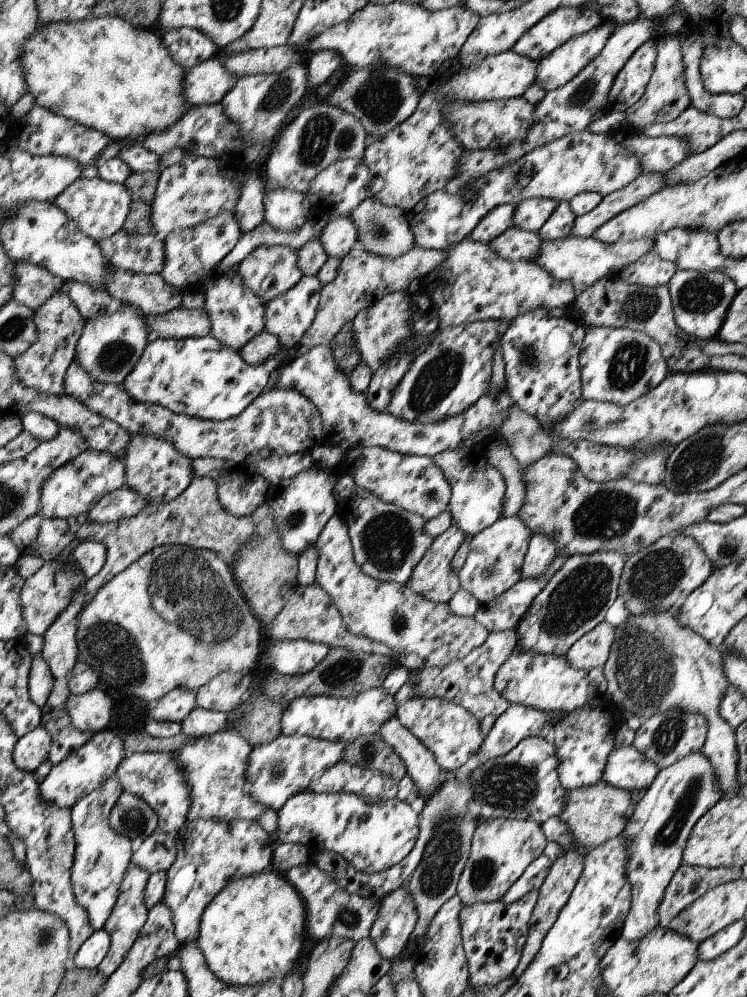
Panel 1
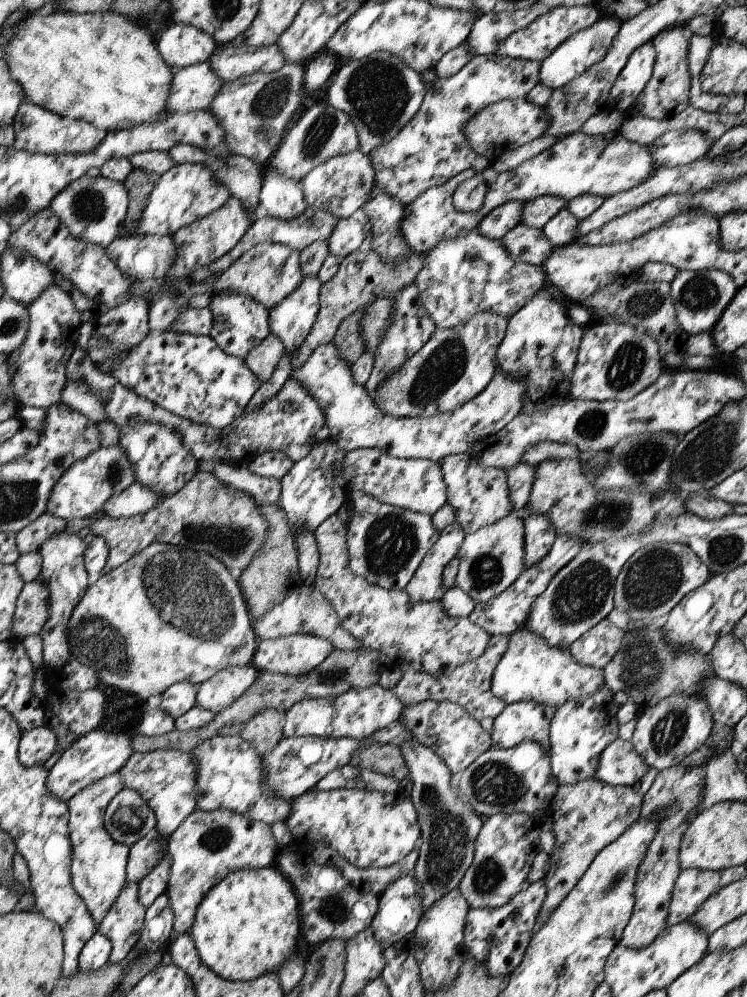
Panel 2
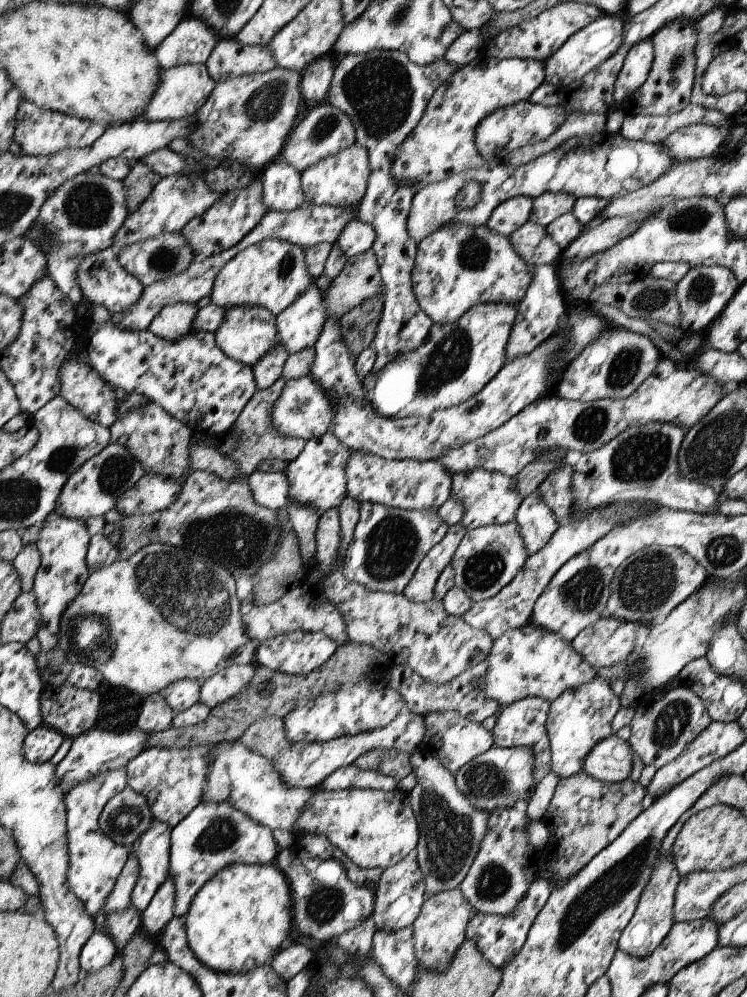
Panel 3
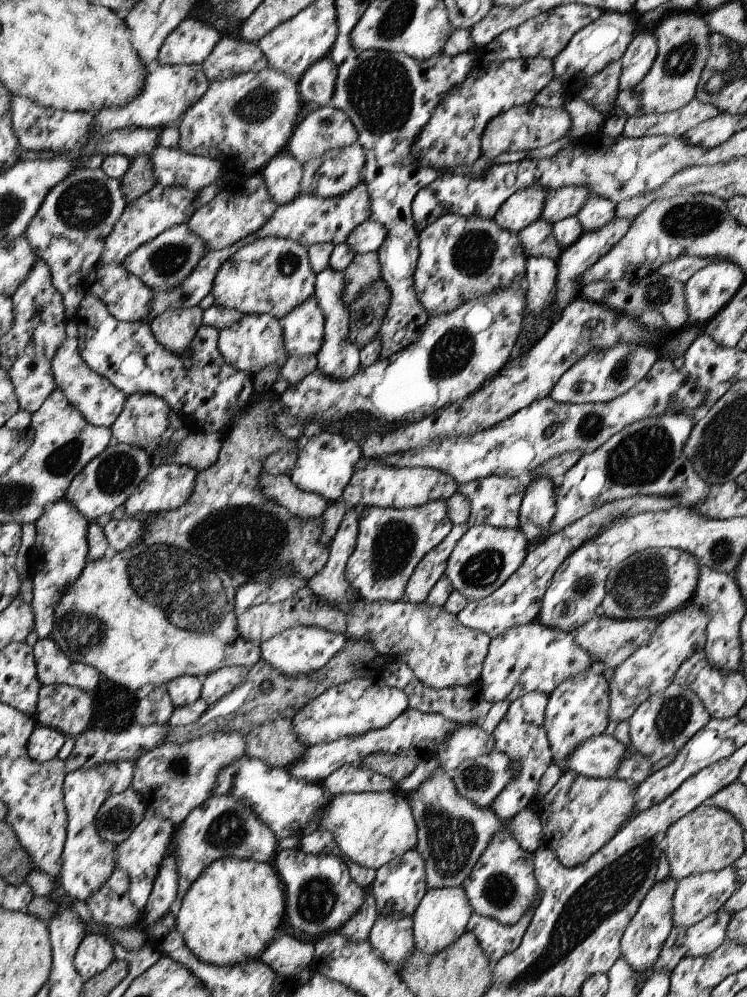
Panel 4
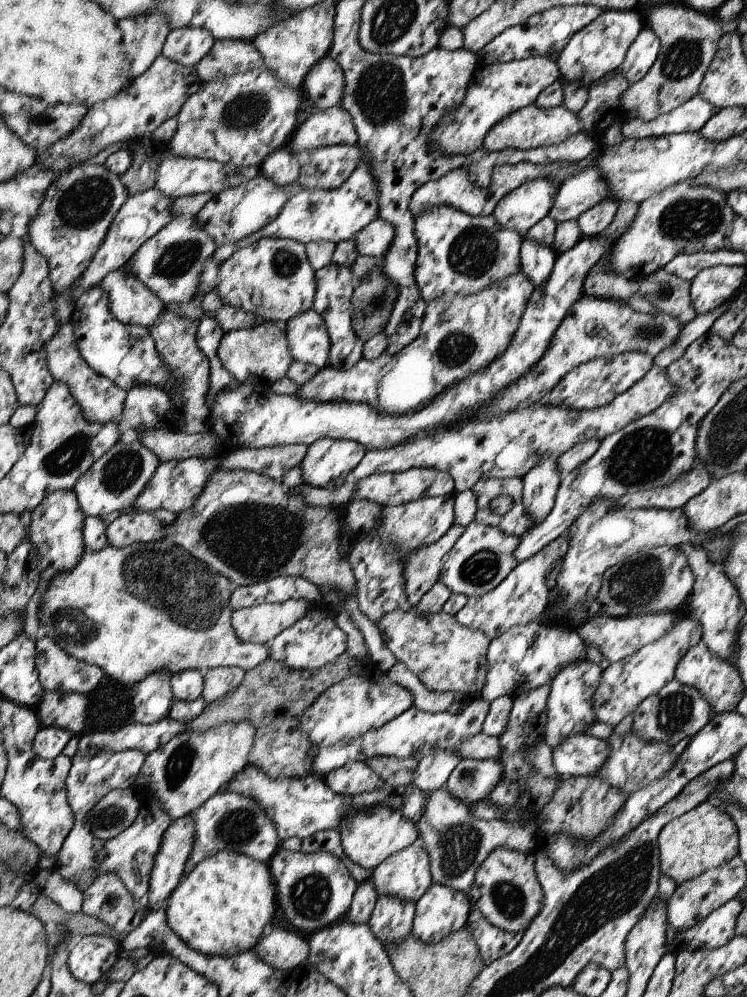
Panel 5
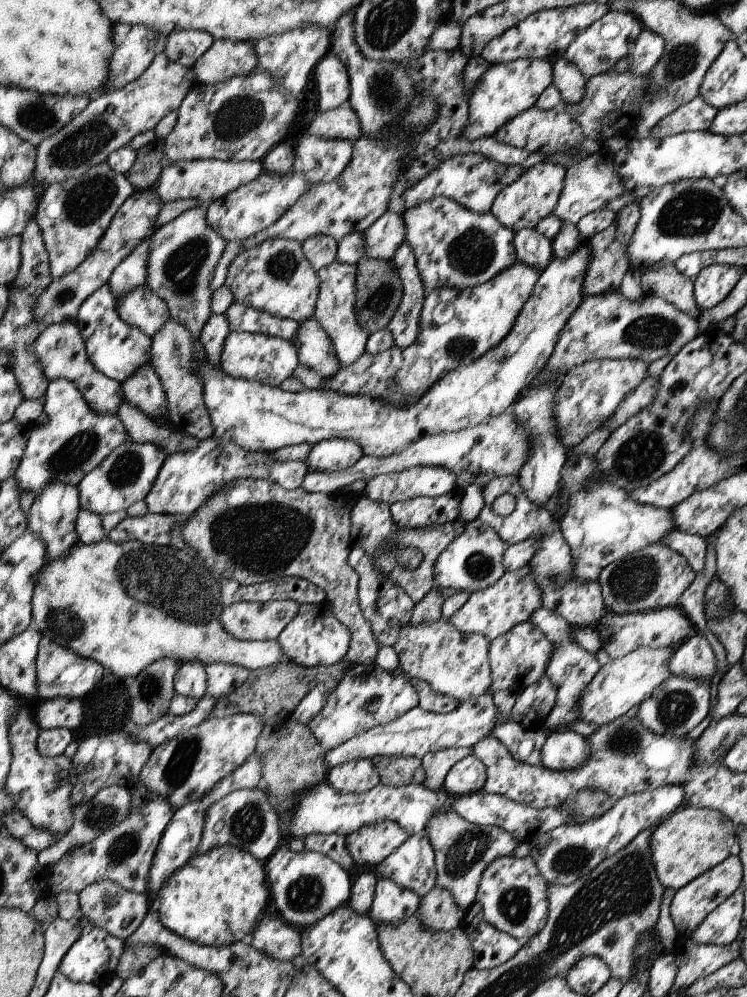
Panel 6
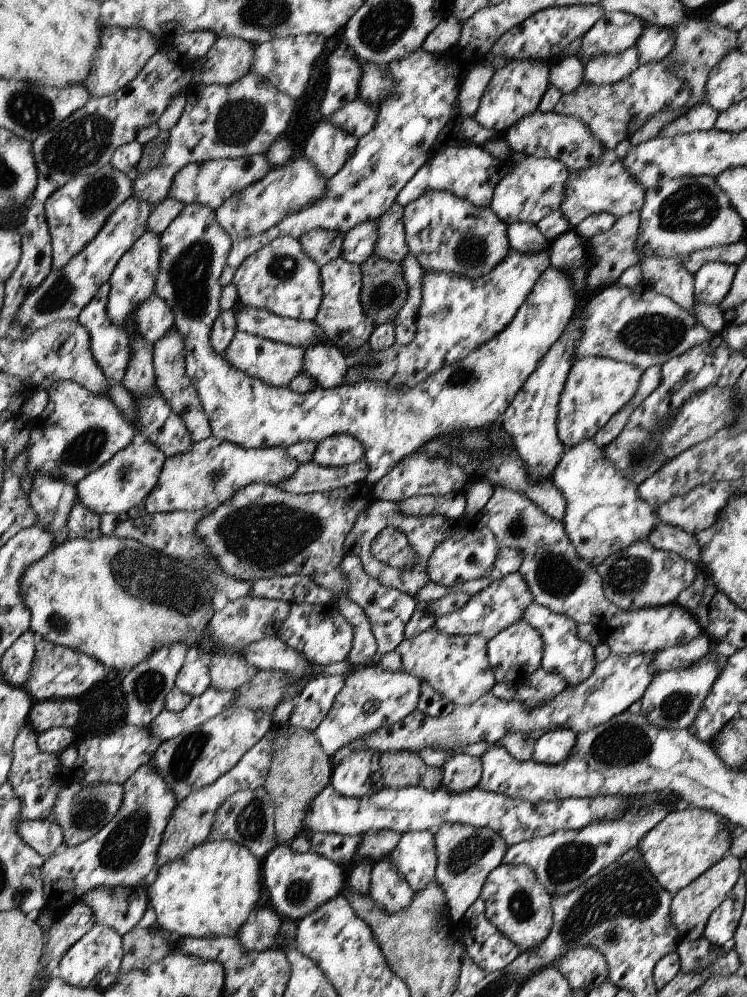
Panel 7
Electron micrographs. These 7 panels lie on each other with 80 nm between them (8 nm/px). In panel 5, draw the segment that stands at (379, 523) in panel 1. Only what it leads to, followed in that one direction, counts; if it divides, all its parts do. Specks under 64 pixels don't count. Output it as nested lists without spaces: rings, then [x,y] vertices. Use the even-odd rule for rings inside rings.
[[[455,493],[446,497],[426,497],[395,507],[385,506],[381,510],[379,527],[361,539],[356,538],[347,561],[356,579],[355,593],[359,609],[376,625],[387,612],[412,608],[407,599],[405,560],[420,547],[439,541],[455,524],[454,495]]]

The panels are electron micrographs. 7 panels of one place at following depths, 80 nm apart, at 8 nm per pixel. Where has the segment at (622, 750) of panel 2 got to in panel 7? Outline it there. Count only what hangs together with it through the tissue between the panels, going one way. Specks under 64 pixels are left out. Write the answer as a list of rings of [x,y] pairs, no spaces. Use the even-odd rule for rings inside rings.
[[[572,729],[548,732],[535,741],[533,760],[547,765],[560,764],[570,756],[576,739],[577,733]]]

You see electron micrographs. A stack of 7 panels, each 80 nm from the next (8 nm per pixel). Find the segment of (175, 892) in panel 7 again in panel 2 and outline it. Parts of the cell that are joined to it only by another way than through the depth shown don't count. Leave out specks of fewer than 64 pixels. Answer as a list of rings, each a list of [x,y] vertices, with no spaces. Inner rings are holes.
[[[272,865],[261,869],[240,869],[214,886],[197,911],[191,937],[204,964],[228,981],[254,981],[266,973],[276,973],[290,959],[300,934],[300,902],[290,882]]]

